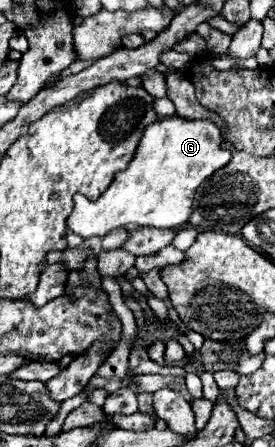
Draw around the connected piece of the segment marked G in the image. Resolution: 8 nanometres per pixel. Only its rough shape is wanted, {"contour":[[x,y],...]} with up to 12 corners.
{"contour":[[162,117],[68,229],[176,229],[224,167],[214,123]]}

